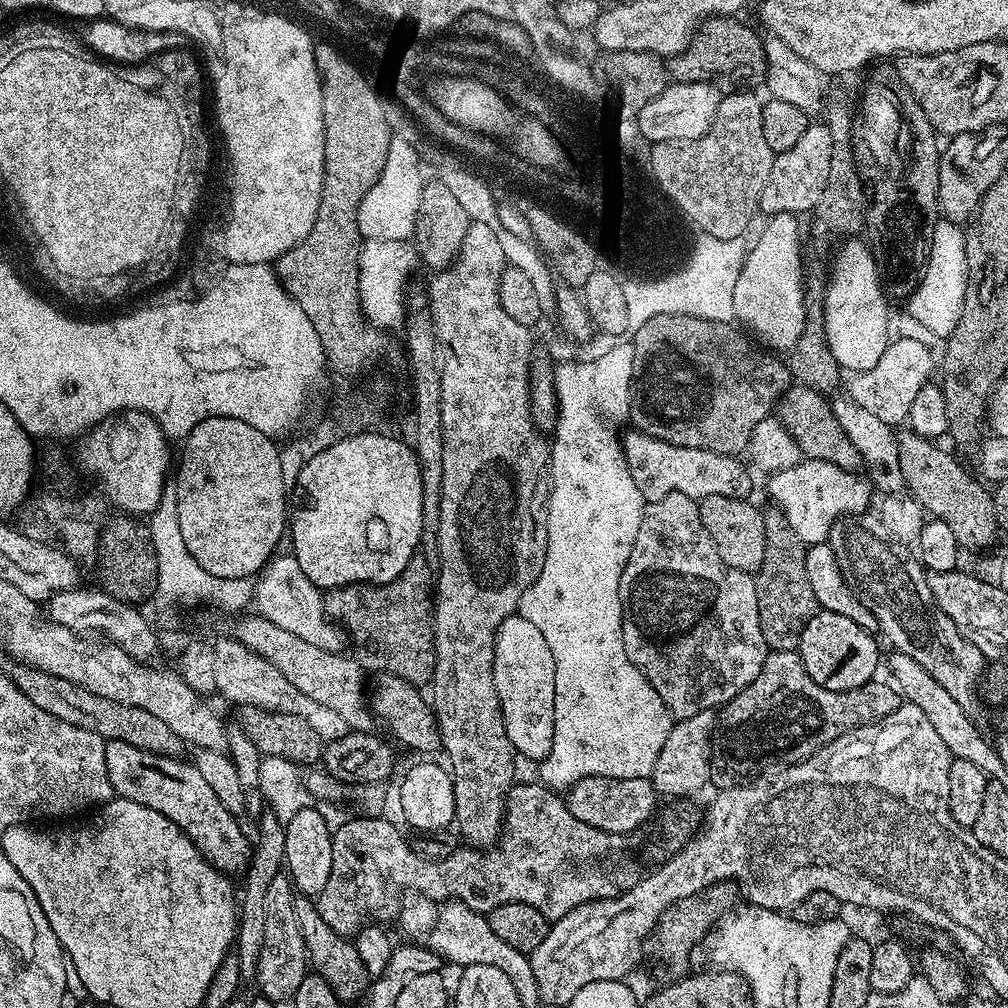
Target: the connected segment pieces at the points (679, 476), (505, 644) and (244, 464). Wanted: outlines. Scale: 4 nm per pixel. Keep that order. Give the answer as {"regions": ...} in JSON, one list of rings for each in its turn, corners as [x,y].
{"regions":[[[[628,430],[628,433],[622,436],[622,447],[630,478],[634,478],[634,486],[638,486],[645,501],[666,498],[666,494],[671,492],[686,494],[697,502],[710,494],[733,496],[739,500],[753,495],[753,473],[743,459],[726,454],[714,454],[714,450],[674,446],[670,442],[662,442],[645,432],[635,430]]],[[[519,614],[507,616],[496,631],[494,690],[498,690],[506,734],[513,748],[523,759],[544,760],[554,738],[554,654],[550,654],[542,630]]],[[[206,418],[198,422],[198,426],[194,426],[192,444],[188,444],[186,450],[179,453],[174,483],[178,522],[182,538],[186,542],[186,550],[194,554],[198,566],[202,566],[206,574],[214,574],[214,578],[227,580],[247,580],[255,577],[273,559],[280,539],[283,536],[285,539],[286,517],[290,512],[290,503],[284,497],[286,485],[282,474],[280,448],[273,437],[262,434],[262,430],[254,430],[254,426],[246,426],[246,422],[238,422],[238,418]]]]}

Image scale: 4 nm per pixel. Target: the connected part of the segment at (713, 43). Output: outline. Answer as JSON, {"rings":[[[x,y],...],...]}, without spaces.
{"rings":[[[711,16],[710,19],[705,20],[696,30],[696,35],[692,37],[691,42],[686,46],[686,50],[682,50],[677,56],[671,57],[667,61],[668,75],[677,84],[714,84],[721,93],[727,94],[733,90],[739,89],[743,86],[745,89],[752,90],[757,86],[755,84],[763,85],[768,75],[768,59],[766,58],[766,50],[764,49],[764,40],[759,37],[752,29],[747,28],[746,25],[740,21],[736,16]]]}

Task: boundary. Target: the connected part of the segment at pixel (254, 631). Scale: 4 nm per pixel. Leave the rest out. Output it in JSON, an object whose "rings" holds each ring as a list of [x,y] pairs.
{"rings":[[[251,615],[239,617],[241,620],[236,624],[235,639],[241,640],[254,654],[270,662],[270,666],[274,666],[278,674],[282,674],[282,678],[286,678],[286,682],[294,686],[294,690],[302,690],[302,694],[306,694],[306,698],[314,698],[318,706],[334,710],[334,714],[338,714],[351,731],[373,731],[374,717],[366,699],[366,672],[361,668],[359,660],[340,652],[318,650],[318,646],[290,634],[290,630],[274,626],[274,622],[270,622],[265,616]]]}

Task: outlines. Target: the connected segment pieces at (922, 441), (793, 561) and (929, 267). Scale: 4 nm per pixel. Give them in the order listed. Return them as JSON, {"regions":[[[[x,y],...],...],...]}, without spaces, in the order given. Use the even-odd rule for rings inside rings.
{"regions":[[[[911,430],[899,433],[898,462],[902,466],[907,491],[931,519],[946,522],[946,526],[954,530],[954,538],[958,538],[961,549],[990,547],[998,531],[993,493],[988,493],[983,483],[976,484],[977,477],[971,471],[968,473],[946,449],[936,444],[939,443]]],[[[779,510],[764,512],[766,526],[766,558],[755,573],[756,593],[758,594],[758,618],[762,622],[762,634],[769,649],[777,652],[795,652],[800,647],[800,635],[818,611],[814,590],[806,578],[806,546],[790,530],[783,512]]],[[[937,219],[936,229],[927,245],[927,263],[917,288],[906,300],[907,315],[918,318],[931,331],[933,337],[947,338],[951,336],[960,314],[966,307],[966,286],[968,285],[968,267],[966,266],[965,233],[960,232],[959,223]]]]}

